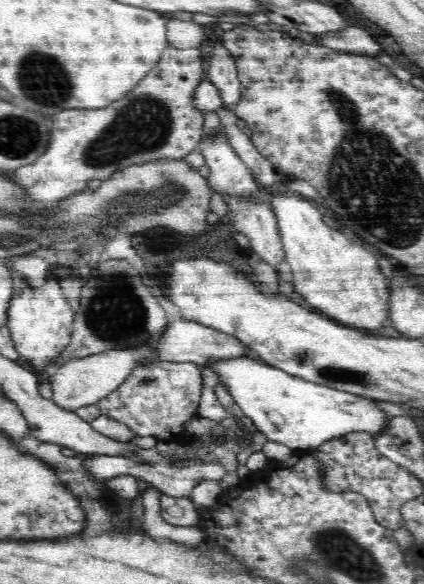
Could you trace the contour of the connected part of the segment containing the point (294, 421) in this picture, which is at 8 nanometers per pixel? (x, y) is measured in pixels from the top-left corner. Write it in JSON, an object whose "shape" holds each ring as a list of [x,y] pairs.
{"shape":[[[246,357],[207,363],[206,367],[211,368],[219,376],[219,380],[225,384],[225,390],[233,396],[234,403],[239,405],[242,413],[252,419],[257,431],[263,433],[267,440],[285,444],[295,451],[311,450],[327,440],[355,431],[363,431],[375,436],[390,429],[385,411],[381,411],[373,400],[369,401],[369,398],[357,397],[357,395],[346,391],[331,389],[329,386],[311,383],[305,379],[288,375],[286,372],[265,364],[265,362]]]}

